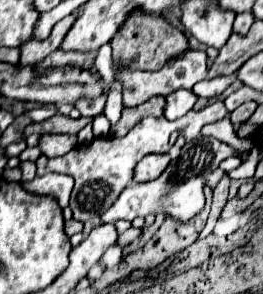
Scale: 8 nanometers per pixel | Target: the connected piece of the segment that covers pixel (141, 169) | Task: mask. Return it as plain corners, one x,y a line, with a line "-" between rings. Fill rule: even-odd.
151,153
151,155
147,155
135,167
135,181
153,181
153,179
157,179
165,171
169,161
171,161
169,153

